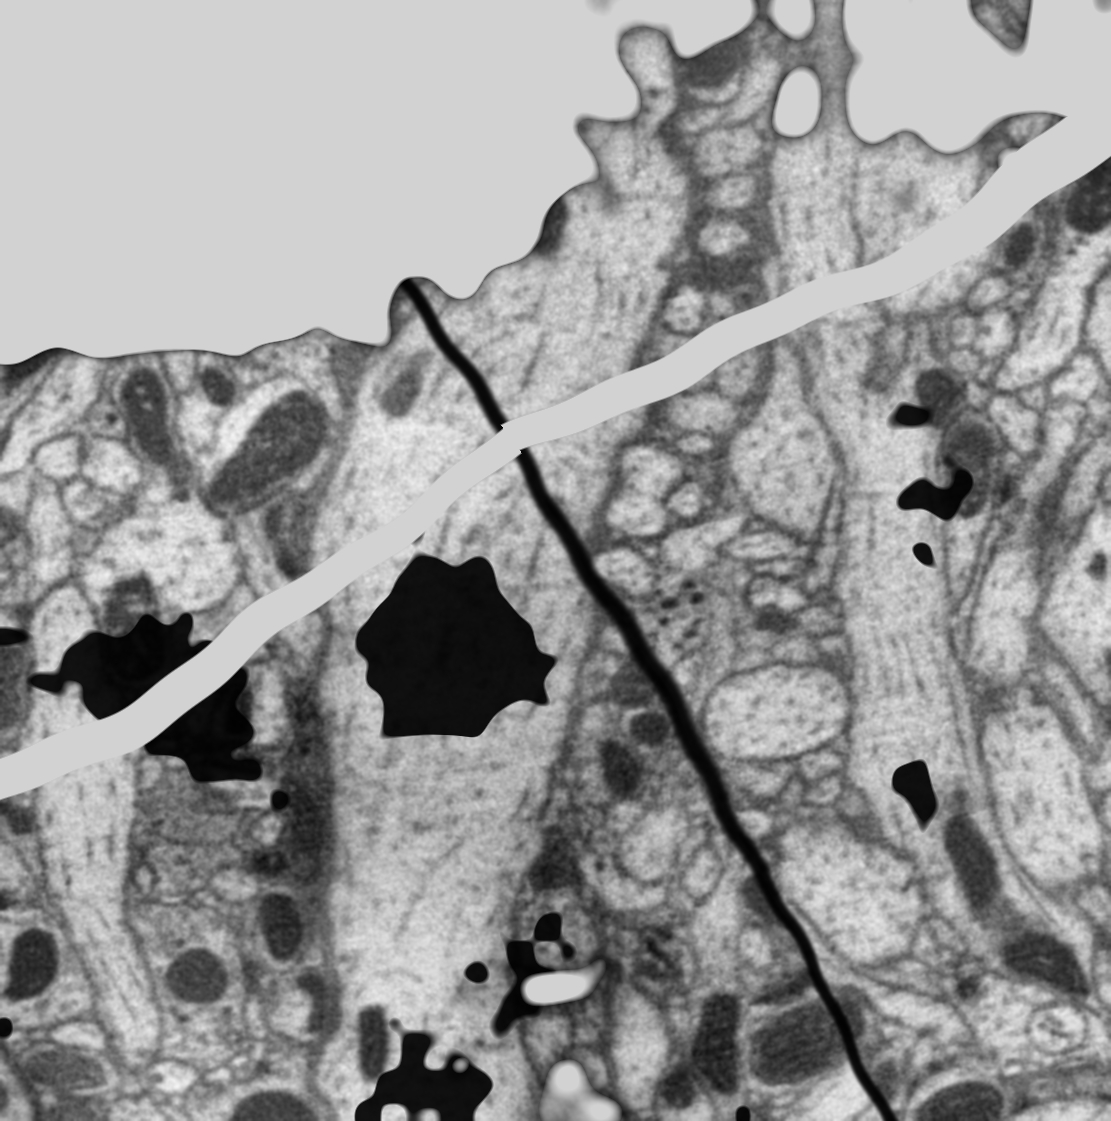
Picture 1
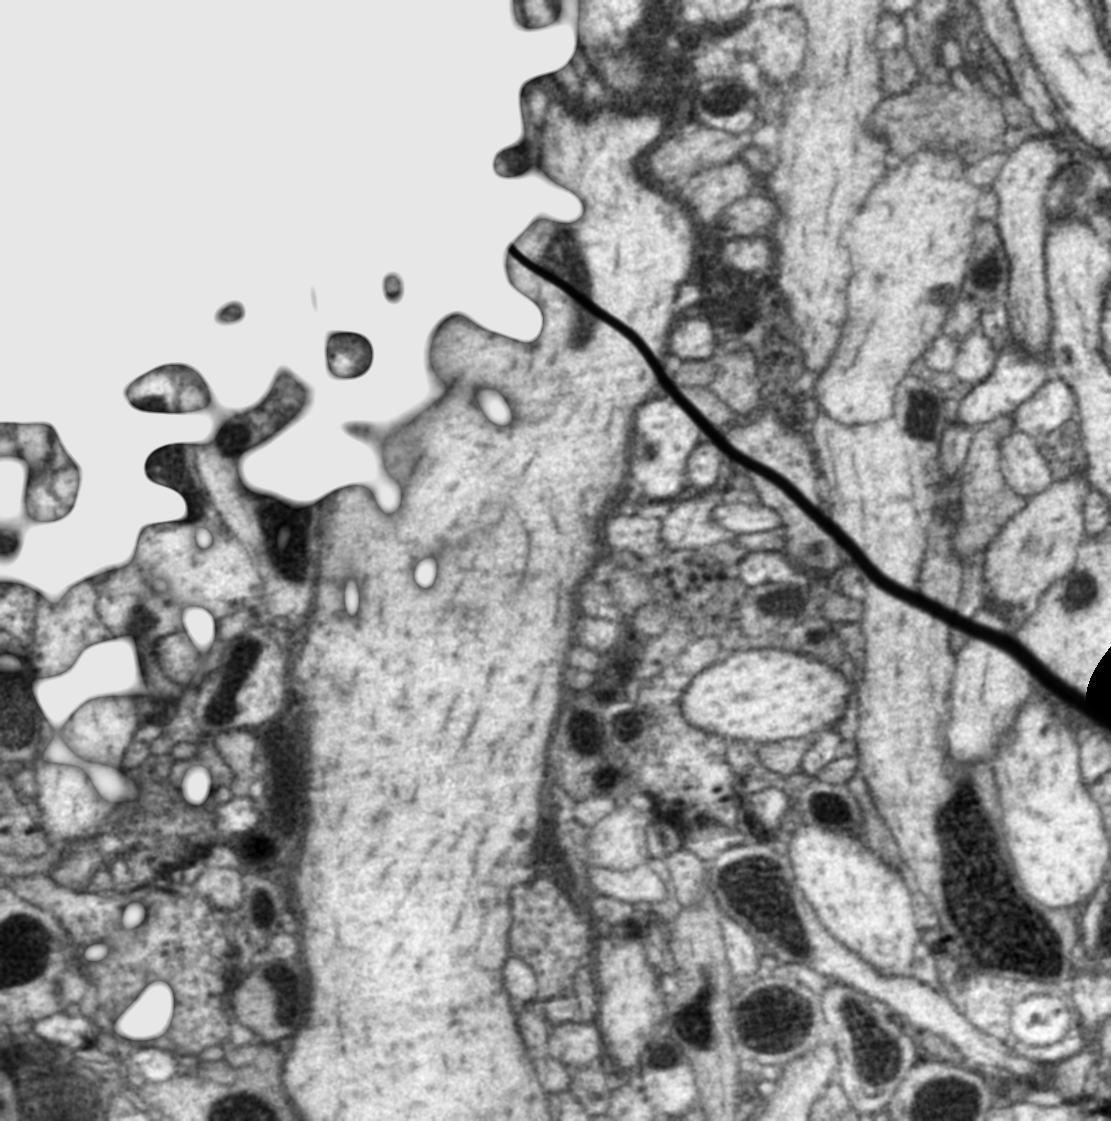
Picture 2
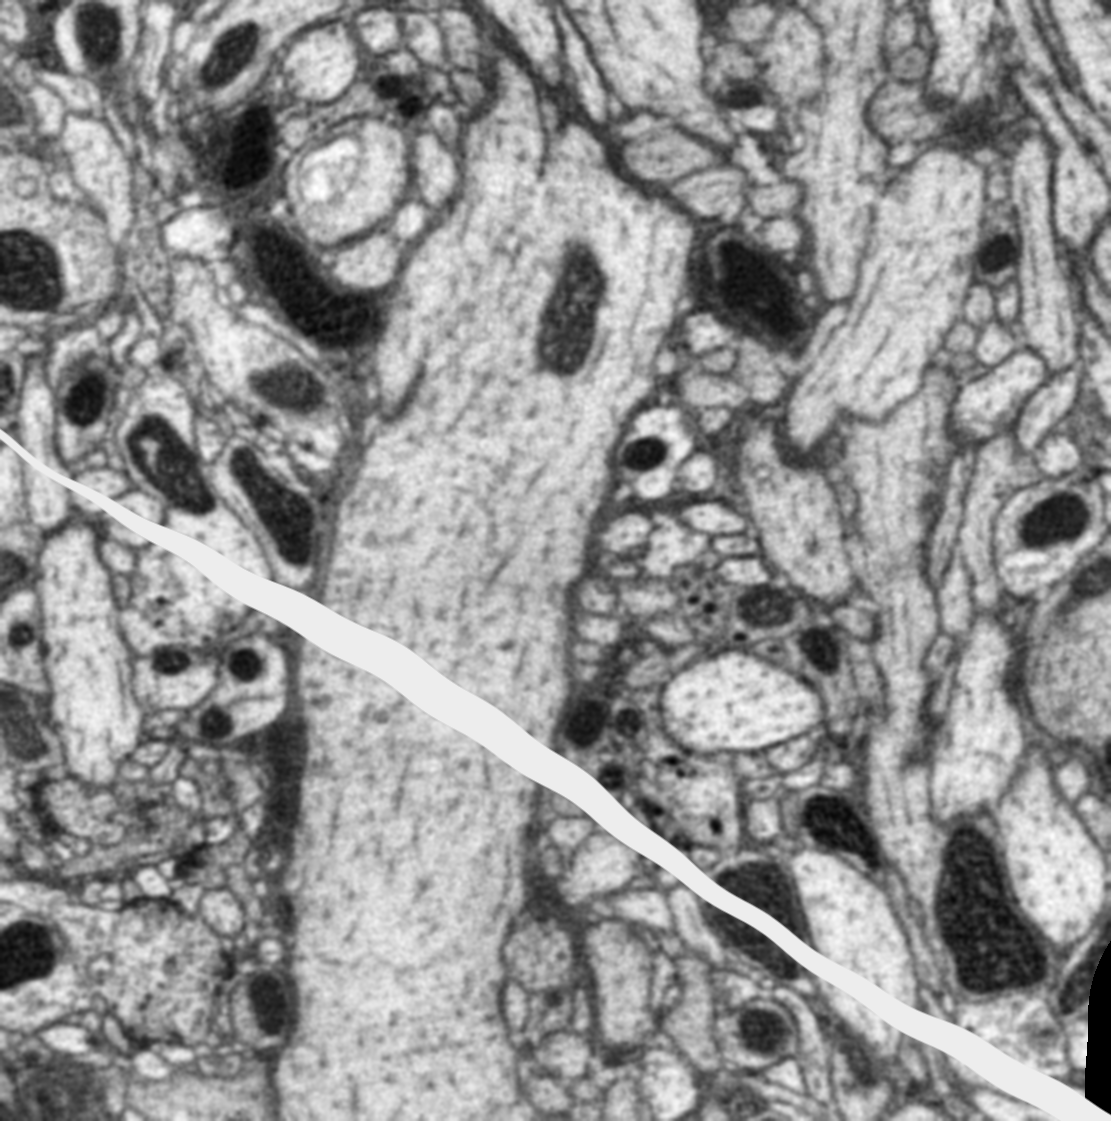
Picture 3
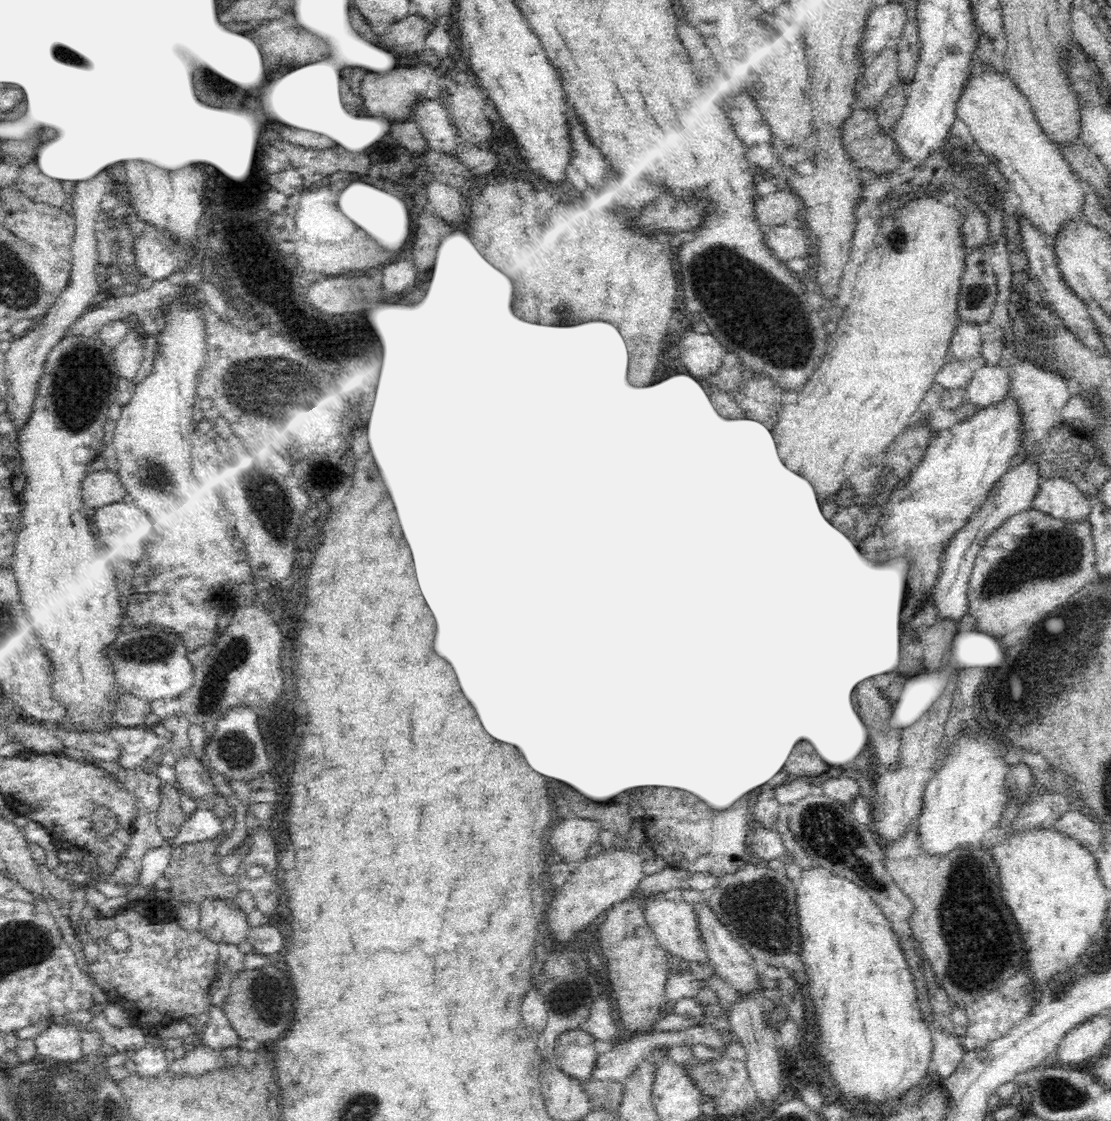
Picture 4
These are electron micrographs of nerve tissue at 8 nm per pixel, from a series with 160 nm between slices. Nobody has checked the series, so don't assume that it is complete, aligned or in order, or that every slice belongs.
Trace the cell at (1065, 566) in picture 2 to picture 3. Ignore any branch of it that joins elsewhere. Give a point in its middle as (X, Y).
(1041, 533)

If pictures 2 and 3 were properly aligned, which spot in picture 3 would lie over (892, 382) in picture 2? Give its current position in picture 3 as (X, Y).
(911, 350)

